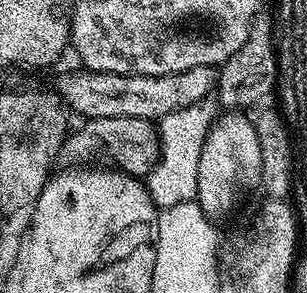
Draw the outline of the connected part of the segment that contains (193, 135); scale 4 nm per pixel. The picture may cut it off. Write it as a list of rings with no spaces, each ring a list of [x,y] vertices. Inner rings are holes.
[[[211,96],[201,99],[200,102],[189,108],[171,112],[169,116],[158,119],[159,159],[156,160],[154,168],[145,179],[145,185],[156,207],[162,208],[196,201],[201,152],[205,146],[207,134],[216,119],[217,102]]]

